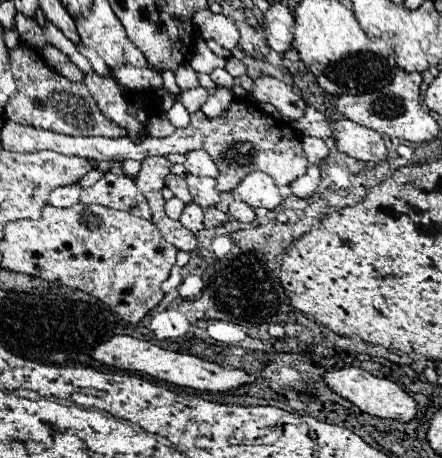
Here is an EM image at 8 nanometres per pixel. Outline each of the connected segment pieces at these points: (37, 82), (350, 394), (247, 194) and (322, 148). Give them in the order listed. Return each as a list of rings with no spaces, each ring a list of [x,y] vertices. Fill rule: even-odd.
[[[21,44],[9,54],[11,72],[17,80],[17,94],[11,96],[5,104],[7,120],[17,124],[27,124],[35,128],[45,128],[51,132],[67,134],[67,136],[107,136],[121,138],[127,136],[127,130],[119,128],[115,122],[107,122],[107,118],[97,108],[93,96],[85,88],[83,82],[71,82],[65,76],[53,72],[39,52]]]
[[[351,366],[351,368],[341,368],[341,370],[327,370],[323,380],[335,394],[339,394],[341,398],[349,400],[351,404],[355,404],[357,408],[361,408],[363,412],[367,412],[371,416],[409,422],[417,414],[415,400],[401,386],[397,386],[395,382],[385,380],[385,378],[375,378],[373,374],[365,372],[363,368],[353,368]]]
[[[251,172],[251,174],[247,174],[239,182],[235,192],[241,196],[243,202],[251,204],[253,208],[263,206],[263,208],[275,210],[283,202],[279,186],[265,172]]]
[[[305,136],[305,138],[301,138],[301,144],[303,144],[303,150],[305,150],[305,154],[307,154],[309,164],[317,164],[317,162],[321,162],[323,158],[327,158],[327,154],[329,154],[327,144],[325,144],[323,140],[319,140],[319,138],[309,138],[309,136]]]

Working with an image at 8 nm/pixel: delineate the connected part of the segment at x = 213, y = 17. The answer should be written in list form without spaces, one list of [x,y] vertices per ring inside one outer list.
[[[209,8],[197,10],[193,24],[199,28],[199,34],[205,40],[215,40],[227,50],[233,50],[239,42],[239,30],[225,14],[213,14]]]

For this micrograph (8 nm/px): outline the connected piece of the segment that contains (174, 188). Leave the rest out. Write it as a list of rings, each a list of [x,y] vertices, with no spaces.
[[[169,174],[167,178],[165,178],[165,186],[179,198],[179,200],[183,200],[185,204],[189,204],[191,202],[191,194],[189,194],[189,190],[187,190],[187,184],[185,184],[185,180],[181,178],[181,176],[175,176],[175,174]]]

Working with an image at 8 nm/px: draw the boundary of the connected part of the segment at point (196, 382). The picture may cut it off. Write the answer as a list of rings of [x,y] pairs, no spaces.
[[[113,336],[111,340],[99,344],[93,350],[93,358],[97,362],[103,362],[103,364],[119,368],[119,370],[143,372],[157,380],[163,380],[163,382],[169,382],[175,386],[183,386],[183,388],[195,388],[201,392],[223,392],[223,390],[231,390],[231,388],[237,388],[247,382],[255,382],[255,378],[243,370],[227,370],[227,368],[207,362],[203,358],[197,358],[197,356],[191,356],[185,352],[171,352],[171,350],[159,348],[151,342],[137,340],[133,336]]]

